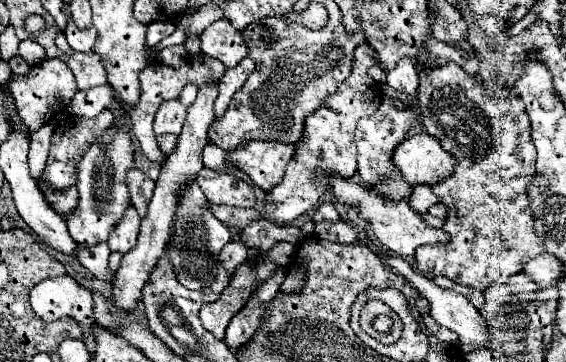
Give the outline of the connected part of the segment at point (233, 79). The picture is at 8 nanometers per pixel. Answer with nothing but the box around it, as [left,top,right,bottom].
[214,58,254,120]

